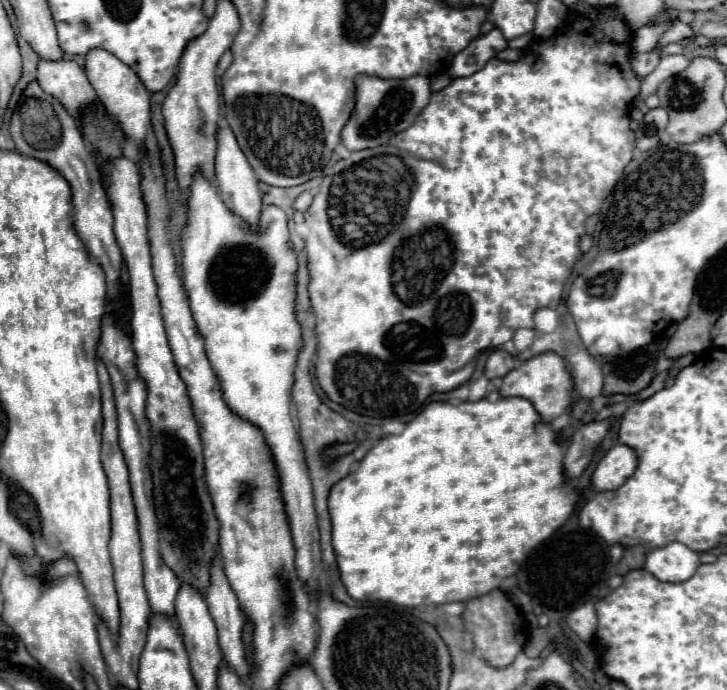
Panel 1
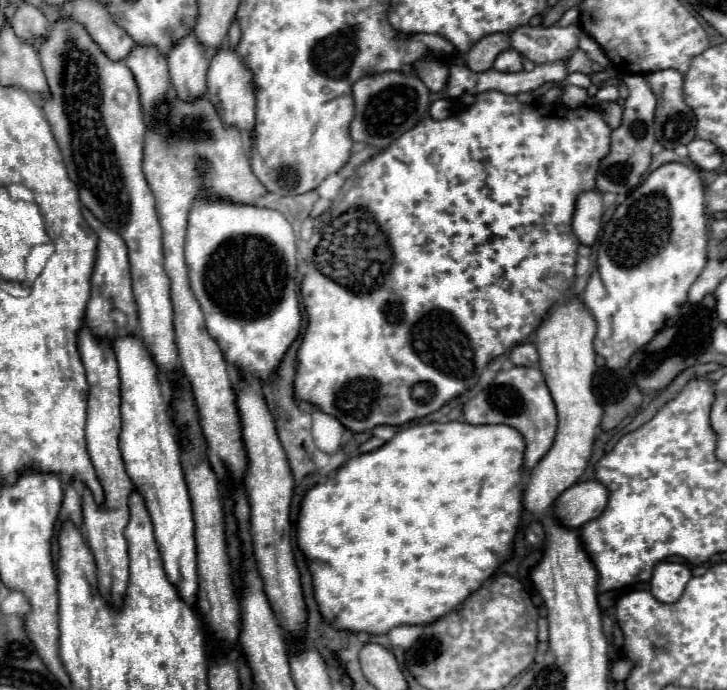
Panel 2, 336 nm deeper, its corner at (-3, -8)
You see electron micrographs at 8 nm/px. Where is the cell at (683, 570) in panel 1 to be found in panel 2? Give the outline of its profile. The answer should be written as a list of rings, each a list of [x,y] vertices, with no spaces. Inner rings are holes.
[[[660,562],[654,566],[650,592],[658,602],[676,602],[682,596],[690,578],[692,578],[692,572],[686,564]]]

